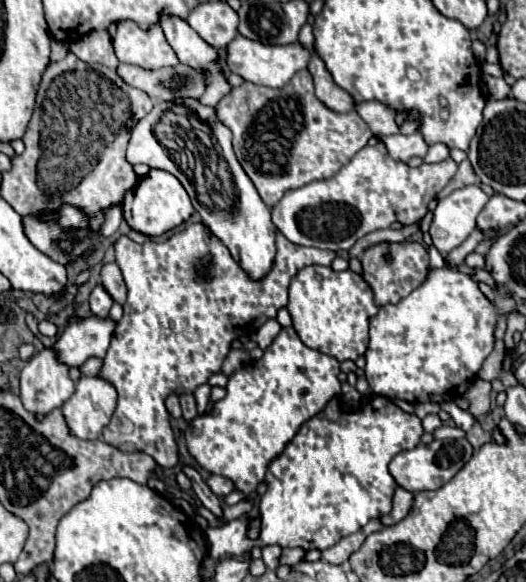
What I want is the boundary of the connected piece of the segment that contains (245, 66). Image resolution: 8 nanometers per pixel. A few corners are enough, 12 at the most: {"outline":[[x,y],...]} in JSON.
{"outline":[[236,34],[226,46],[230,72],[282,88],[308,66],[298,42],[266,46]]}

